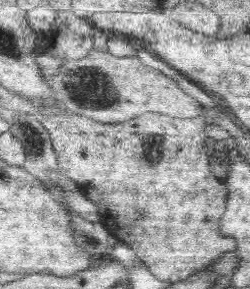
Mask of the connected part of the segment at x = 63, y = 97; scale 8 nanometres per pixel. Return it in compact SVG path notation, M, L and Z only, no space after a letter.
M92 49L84 59L62 63L49 83L51 93L64 110L100 123L120 123L144 113L158 113L178 119L198 117L203 107L186 95L178 83L160 71L146 67L136 57L116 57Z

